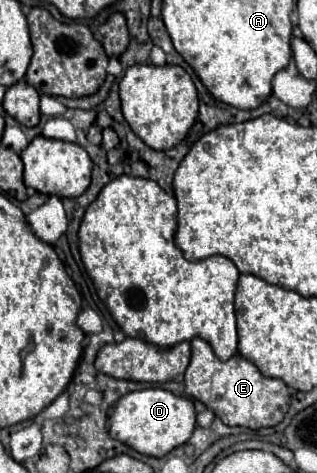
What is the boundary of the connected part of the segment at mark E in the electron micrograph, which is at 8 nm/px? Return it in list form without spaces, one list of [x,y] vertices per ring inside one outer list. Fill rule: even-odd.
[[[199,337],[191,341],[191,363],[184,373],[184,392],[187,397],[205,403],[205,407],[231,427],[275,427],[289,409],[289,389],[281,379],[261,375],[259,369],[241,355],[233,355],[227,361],[217,359],[209,343]]]

